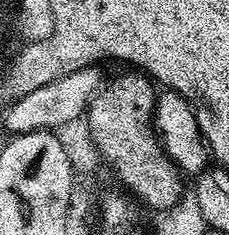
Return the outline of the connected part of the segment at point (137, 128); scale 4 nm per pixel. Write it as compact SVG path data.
M140 71L129 72L133 73L121 73L118 77L111 78L110 81L108 78L97 90L87 110L91 139L94 141L94 146L102 162L113 168L114 175L130 189L125 188L142 206L151 205L155 211L169 209L182 201L181 180L183 180L183 174L165 156L158 134L155 132L153 120L157 108L157 93L154 82Z

